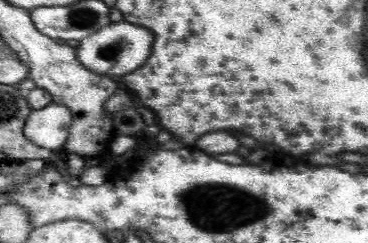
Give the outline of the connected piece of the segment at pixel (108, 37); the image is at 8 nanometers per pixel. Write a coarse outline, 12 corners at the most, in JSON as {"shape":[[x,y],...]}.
{"shape":[[123,19],[80,40],[77,60],[118,78],[153,52],[149,28]]}

